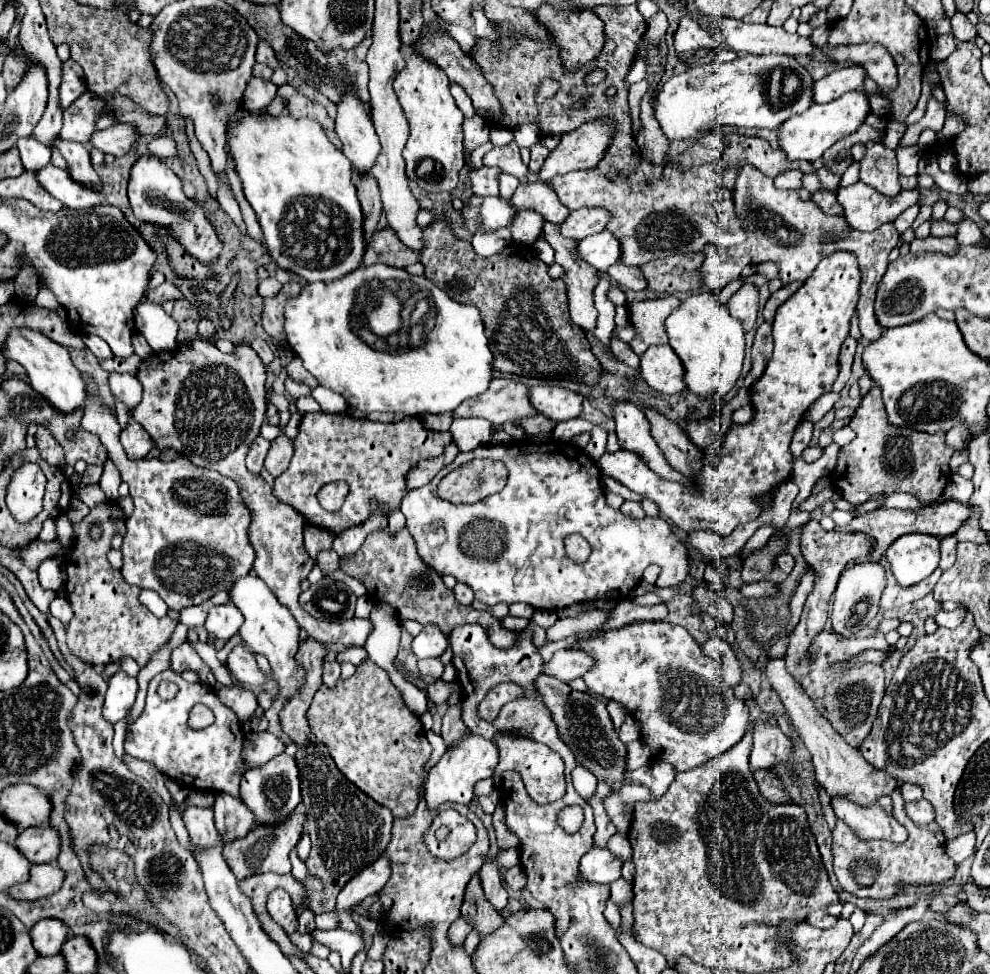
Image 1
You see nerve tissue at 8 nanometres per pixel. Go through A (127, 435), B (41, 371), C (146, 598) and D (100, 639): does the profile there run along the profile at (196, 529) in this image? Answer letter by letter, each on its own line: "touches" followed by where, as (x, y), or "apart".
A: touches (124, 448)
B: touches (85, 394)
C: touches (155, 591)
D: touches (127, 581)

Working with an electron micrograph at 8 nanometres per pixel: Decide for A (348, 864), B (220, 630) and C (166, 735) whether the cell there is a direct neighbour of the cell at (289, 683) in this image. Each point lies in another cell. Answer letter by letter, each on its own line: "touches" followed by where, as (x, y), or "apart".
A: touches (301, 668)
B: touches (240, 613)
C: apart

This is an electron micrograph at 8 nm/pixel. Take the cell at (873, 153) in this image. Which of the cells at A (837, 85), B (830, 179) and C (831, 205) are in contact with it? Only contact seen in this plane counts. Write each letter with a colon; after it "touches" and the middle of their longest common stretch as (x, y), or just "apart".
A: apart
B: apart
C: apart

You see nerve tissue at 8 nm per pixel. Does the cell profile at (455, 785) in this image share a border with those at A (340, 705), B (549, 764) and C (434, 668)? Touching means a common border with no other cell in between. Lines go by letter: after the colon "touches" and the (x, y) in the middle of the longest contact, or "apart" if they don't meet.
A: touches (423, 783)
B: touches (498, 759)
C: apart

